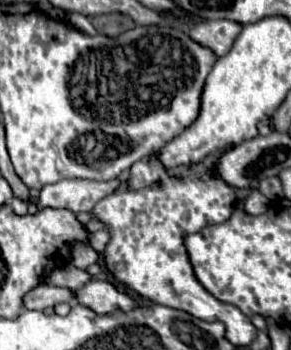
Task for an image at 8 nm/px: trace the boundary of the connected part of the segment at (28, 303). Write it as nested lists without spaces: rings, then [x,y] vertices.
[[[37,287],[29,299],[25,299],[25,309],[39,309],[43,311],[45,307],[53,307],[57,303],[73,303],[75,301],[75,291],[65,289],[65,287]]]

